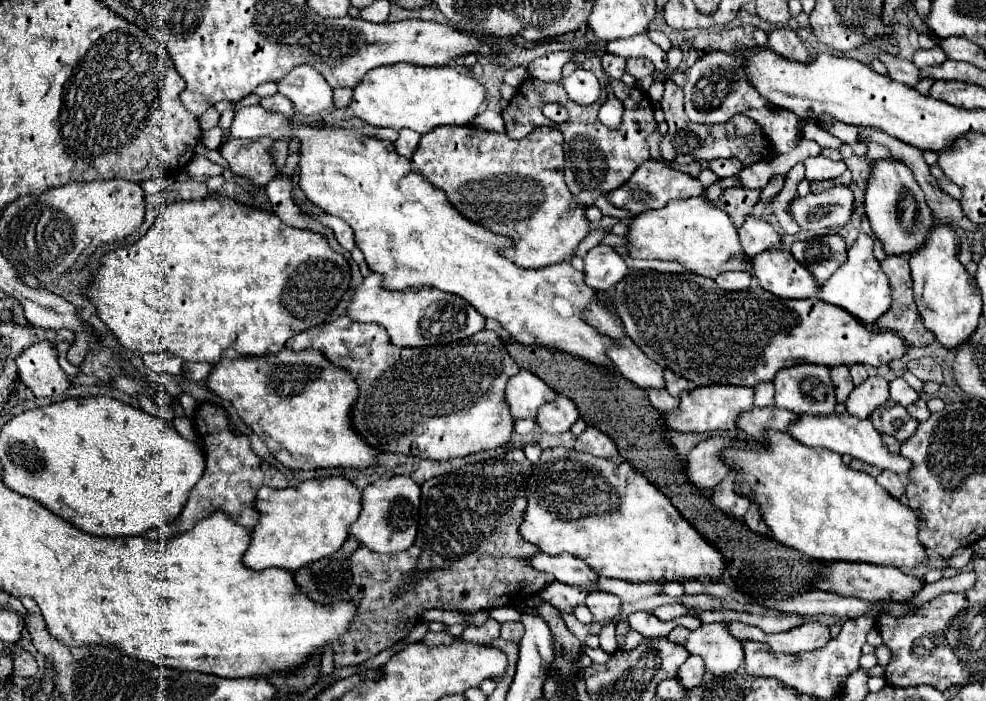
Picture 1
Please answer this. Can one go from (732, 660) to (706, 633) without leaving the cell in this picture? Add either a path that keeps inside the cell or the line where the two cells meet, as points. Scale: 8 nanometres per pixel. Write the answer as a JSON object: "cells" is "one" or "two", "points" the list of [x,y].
{"cells":"one","points":[[722,642]]}

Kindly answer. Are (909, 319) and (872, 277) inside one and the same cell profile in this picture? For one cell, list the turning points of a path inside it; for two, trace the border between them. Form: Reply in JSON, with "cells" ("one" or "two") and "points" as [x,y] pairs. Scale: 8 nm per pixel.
{"cells":"two","points":[[872,327],[881,316],[885,315],[885,312],[889,310],[892,304],[889,279],[881,270],[880,262]]}

